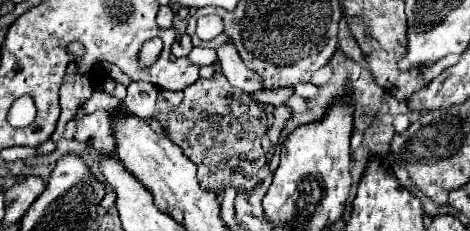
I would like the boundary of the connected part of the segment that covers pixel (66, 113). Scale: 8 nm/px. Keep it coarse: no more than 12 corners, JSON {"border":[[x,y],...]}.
{"border":[[68,64],[60,86],[62,114],[52,140],[94,92],[92,78]]}

